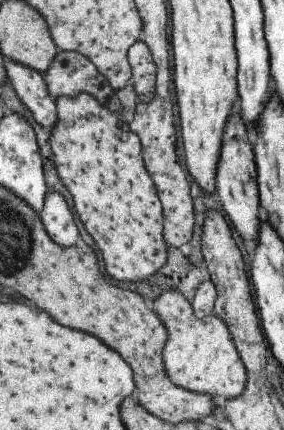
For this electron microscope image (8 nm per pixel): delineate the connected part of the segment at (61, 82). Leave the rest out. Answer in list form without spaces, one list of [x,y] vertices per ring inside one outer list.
[[[58,50],[50,67],[42,75],[48,94],[55,100],[58,97],[88,93],[110,113],[123,110],[116,98],[116,91],[110,88],[108,81],[80,53]]]

